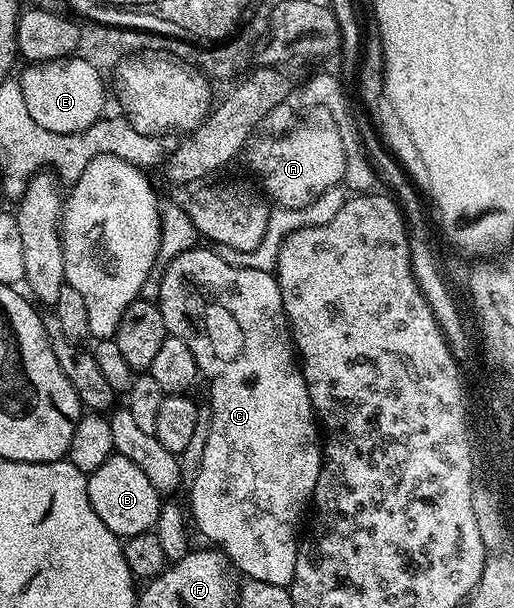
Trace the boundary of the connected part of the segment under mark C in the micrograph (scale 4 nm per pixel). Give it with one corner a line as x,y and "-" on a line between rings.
202,245
194,247
191,251
180,252
176,258
167,265
166,271
162,275
162,283
159,285
159,295
157,297
157,304
162,308
162,316
164,317
164,325
166,326
167,332
173,338
184,341
184,345
188,345
188,349
192,349
192,357
196,357
196,365
198,366
199,372
210,382
210,399
208,399
208,406
211,409
211,421
210,427
204,431
204,439
206,437
206,444
202,447
202,460
198,463
198,476
194,479
194,484
190,487
190,511
194,514
194,521
192,517
192,523
198,526
198,531
206,539
211,539
211,544
217,545
222,554
226,556
227,560
231,564
234,563
243,571
243,576
246,579
255,579
256,581
264,581
268,585
276,585
277,587
289,588
292,577
294,576
294,570
296,569
296,557
298,556
298,545
300,542
300,527
298,531
298,518
301,517
302,511
301,507
311,502
312,496
314,494
314,486
316,481
320,477
320,469
322,468
322,443
320,442
320,427
316,422
315,415
316,412
310,405
310,398
308,397
308,389
306,388
306,378
302,376
300,370
299,360
296,358
296,348
292,342
292,336
290,334
290,324
286,321
286,310
282,304
282,294
280,293
280,285
278,284
277,278
269,271
260,271
254,268
248,267
237,267
233,262
230,263
226,259
221,259
214,251
205,251

